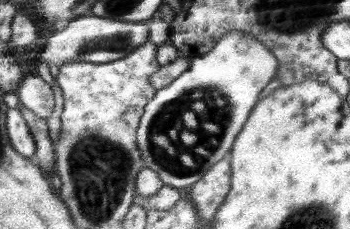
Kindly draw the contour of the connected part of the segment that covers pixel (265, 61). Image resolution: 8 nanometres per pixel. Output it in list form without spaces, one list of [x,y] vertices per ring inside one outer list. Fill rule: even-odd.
[[[238,31],[223,36],[204,56],[190,60],[188,69],[146,104],[136,134],[145,167],[152,169],[164,185],[180,189],[197,184],[230,151],[258,103],[260,91],[279,67],[277,56],[265,43]]]

